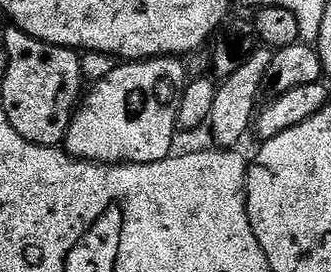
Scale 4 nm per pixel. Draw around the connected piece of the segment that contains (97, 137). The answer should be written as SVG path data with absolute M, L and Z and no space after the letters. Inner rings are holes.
M157 56L153 60L134 60L132 62L118 63L105 78L92 85L93 93L90 96L88 93L80 101L77 111L73 113L69 129L65 135L64 151L68 152L70 156L74 156L77 160L90 160L96 164L150 164L151 162L165 160L174 151L173 135L179 132L177 111L181 101L181 92L185 88L186 83L185 65L175 56Z

